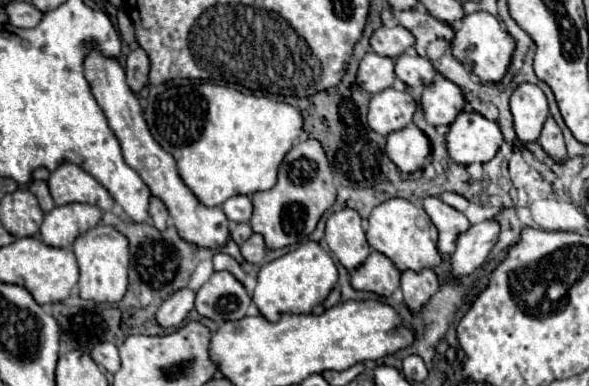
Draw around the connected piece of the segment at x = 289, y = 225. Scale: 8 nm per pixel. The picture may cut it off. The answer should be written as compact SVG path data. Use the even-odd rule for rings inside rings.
M316 139L300 141L284 157L278 171L278 183L270 191L252 195L254 213L250 227L254 233L260 233L264 237L268 249L298 245L314 231L318 219L334 203L334 199L336 187L322 145Z

